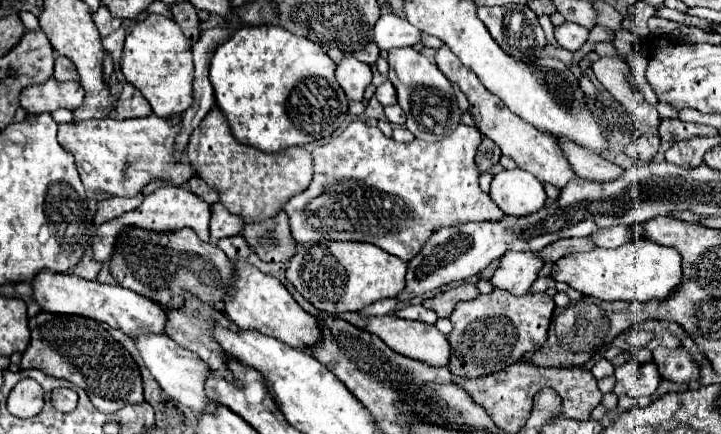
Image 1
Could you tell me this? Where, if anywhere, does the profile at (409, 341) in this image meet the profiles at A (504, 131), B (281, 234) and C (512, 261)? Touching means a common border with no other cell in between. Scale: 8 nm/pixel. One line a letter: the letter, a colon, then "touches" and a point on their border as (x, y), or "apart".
A: apart
B: apart
C: apart

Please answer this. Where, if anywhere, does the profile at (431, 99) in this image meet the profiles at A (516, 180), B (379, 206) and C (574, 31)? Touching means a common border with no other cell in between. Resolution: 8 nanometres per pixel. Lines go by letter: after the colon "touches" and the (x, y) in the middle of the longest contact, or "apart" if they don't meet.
A: apart
B: touches (439, 139)
C: apart

